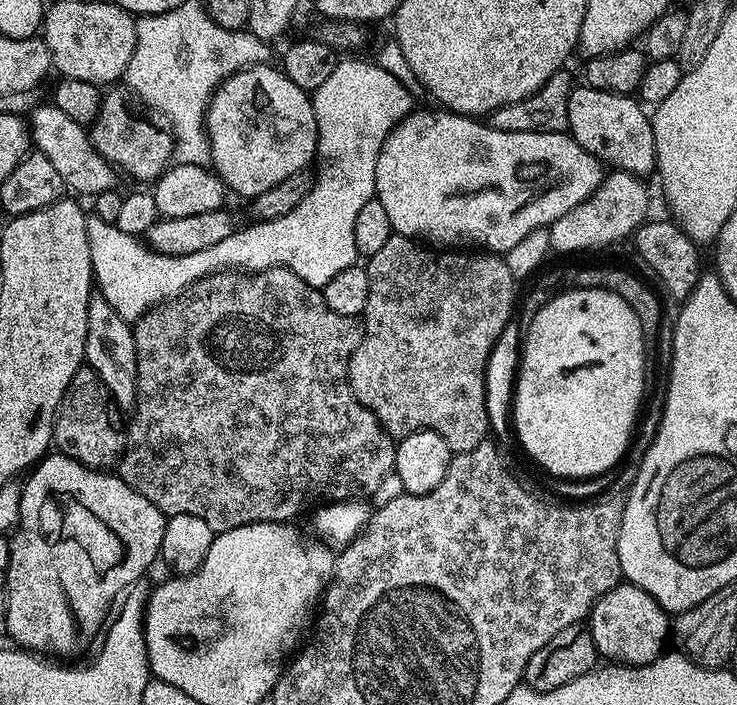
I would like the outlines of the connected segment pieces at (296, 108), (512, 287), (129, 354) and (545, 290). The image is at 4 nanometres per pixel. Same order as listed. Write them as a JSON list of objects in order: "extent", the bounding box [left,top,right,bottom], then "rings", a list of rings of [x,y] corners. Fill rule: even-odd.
[{"extent":[206,63,317,198],"rings":[[[271,63],[252,64],[233,73],[232,76],[225,78],[224,81],[217,85],[215,92],[212,94],[212,99],[208,103],[206,123],[210,150],[212,151],[211,167],[231,191],[233,188],[238,195],[248,196],[247,198],[254,198],[258,194],[270,190],[270,186],[278,186],[278,182],[284,181],[285,178],[290,178],[290,174],[298,174],[299,172],[305,171],[309,167],[308,163],[311,160],[315,161],[317,159],[316,119],[314,118],[314,106],[312,105],[311,95],[303,92],[298,86],[294,86],[294,82],[290,82],[290,78],[279,67],[272,67],[273,65]]]},{"extent":[348,234,518,454],"rings":[[[394,234],[383,244],[382,250],[378,250],[378,254],[367,257],[366,267],[370,278],[370,298],[364,307],[360,345],[354,350],[348,363],[348,381],[358,402],[362,402],[362,406],[366,406],[374,413],[378,422],[393,438],[403,438],[419,432],[422,428],[428,428],[434,434],[442,434],[442,438],[446,438],[453,454],[474,450],[474,446],[485,443],[490,436],[485,382],[487,362],[503,328],[513,319],[514,309],[518,304],[518,278],[510,270],[507,259],[503,255],[493,254],[487,250],[437,250],[435,247],[417,242],[413,237]]]},{"extent":[84,294,137,412],"rings":[[[94,294],[87,306],[86,350],[84,359],[87,367],[95,370],[106,386],[111,401],[126,412],[136,405],[137,358],[136,338],[129,321],[113,309],[104,296]]]},{"extent":[518,268,660,350],"rings":[[[552,268],[549,272],[541,271],[535,277],[536,285],[528,292],[528,297],[523,297],[522,307],[518,312],[518,323],[521,329],[526,330],[530,322],[534,322],[534,314],[542,310],[542,306],[556,293],[570,288],[609,288],[618,298],[626,298],[630,302],[630,310],[638,314],[638,322],[642,326],[642,338],[645,349],[652,350],[660,344],[660,300],[656,292],[640,276],[627,272],[624,268]],[[524,304],[524,309],[523,308]],[[521,311],[521,312],[520,312]]]}]

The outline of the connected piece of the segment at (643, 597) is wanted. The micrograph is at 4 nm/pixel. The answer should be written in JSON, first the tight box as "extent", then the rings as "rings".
{"extent":[586,582,670,666],"rings":[[[621,582],[613,586],[606,594],[596,600],[596,605],[586,621],[592,631],[594,646],[605,661],[620,666],[647,666],[663,656],[670,640],[670,616],[663,606],[646,590],[638,586]]]}

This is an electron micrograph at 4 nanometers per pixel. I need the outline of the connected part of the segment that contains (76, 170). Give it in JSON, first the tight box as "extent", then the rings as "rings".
{"extent":[30,102,117,198],"rings":[[[54,102],[37,103],[30,113],[30,140],[35,151],[40,152],[62,174],[65,189],[81,192],[85,198],[91,198],[97,192],[105,192],[116,188],[117,169],[108,163],[102,154],[92,144],[91,135],[86,131],[85,125],[74,122],[74,118],[68,117]]]}

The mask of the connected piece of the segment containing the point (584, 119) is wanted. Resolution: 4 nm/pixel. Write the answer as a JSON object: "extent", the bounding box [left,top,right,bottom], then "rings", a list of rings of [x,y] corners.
{"extent":[567,86,656,178],"rings":[[[576,86],[568,99],[567,133],[578,146],[594,154],[605,165],[648,178],[656,172],[656,143],[649,113],[644,111],[645,105],[635,95],[623,96],[610,90]]]}

